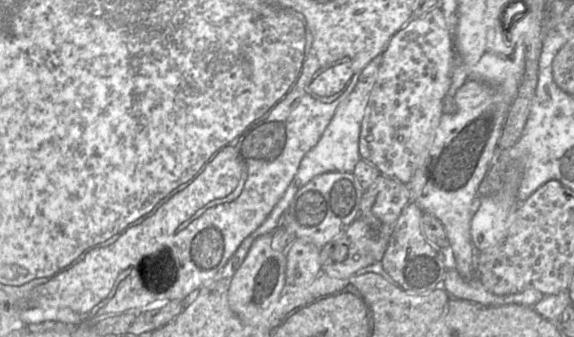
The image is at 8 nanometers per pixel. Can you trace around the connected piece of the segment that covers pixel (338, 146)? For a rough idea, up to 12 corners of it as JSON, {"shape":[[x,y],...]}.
{"shape":[[383,56],[366,65],[265,221],[217,279],[232,279],[252,243],[272,233],[301,187],[326,172],[353,172]]}

